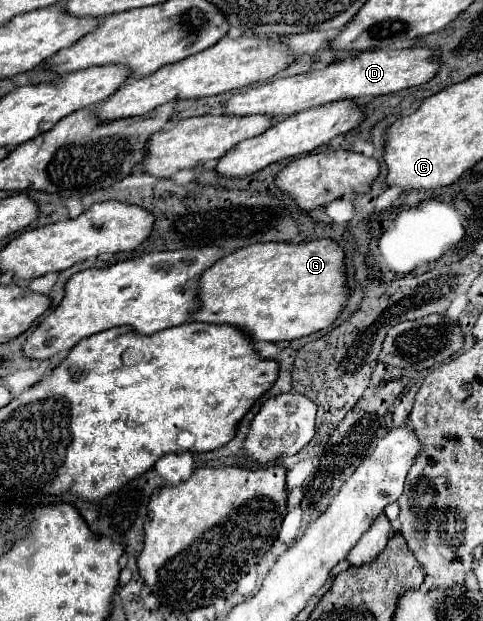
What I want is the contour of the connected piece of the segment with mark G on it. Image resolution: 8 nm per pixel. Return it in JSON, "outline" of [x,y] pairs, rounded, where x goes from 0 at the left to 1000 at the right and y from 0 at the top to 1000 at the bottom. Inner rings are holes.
{"outline":[[[679,385],[642,391],[530,391],[489,401],[464,417],[431,430],[410,452],[414,494],[393,504],[393,517],[480,523],[501,530],[522,549],[600,549],[646,539],[692,520],[716,488],[712,462],[712,404]]]}

